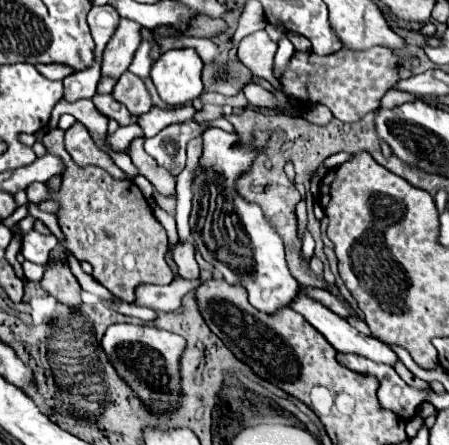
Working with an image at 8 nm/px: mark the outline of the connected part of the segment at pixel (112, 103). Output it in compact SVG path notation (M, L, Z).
M110 94L104 96L94 96L92 98L94 106L98 108L98 112L102 112L108 118L114 118L120 126L137 123L138 117L132 116L120 102L116 102Z

